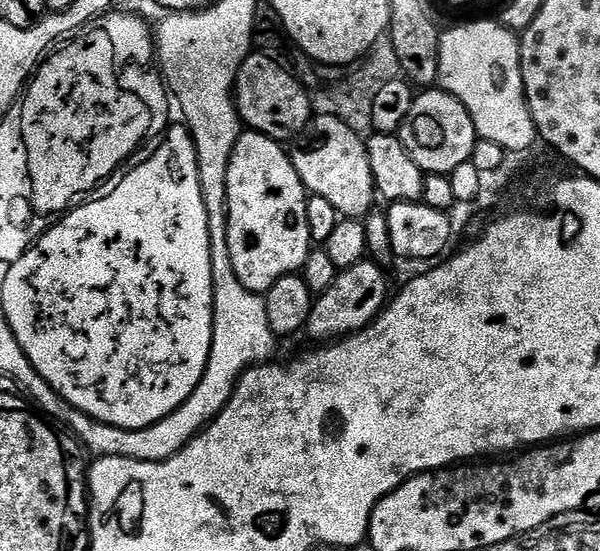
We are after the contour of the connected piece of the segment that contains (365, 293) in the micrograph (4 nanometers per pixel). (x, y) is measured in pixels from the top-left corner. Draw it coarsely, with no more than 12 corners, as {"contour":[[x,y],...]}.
{"contour":[[367,257],[312,302],[306,334],[331,341],[370,325],[389,302]]}

